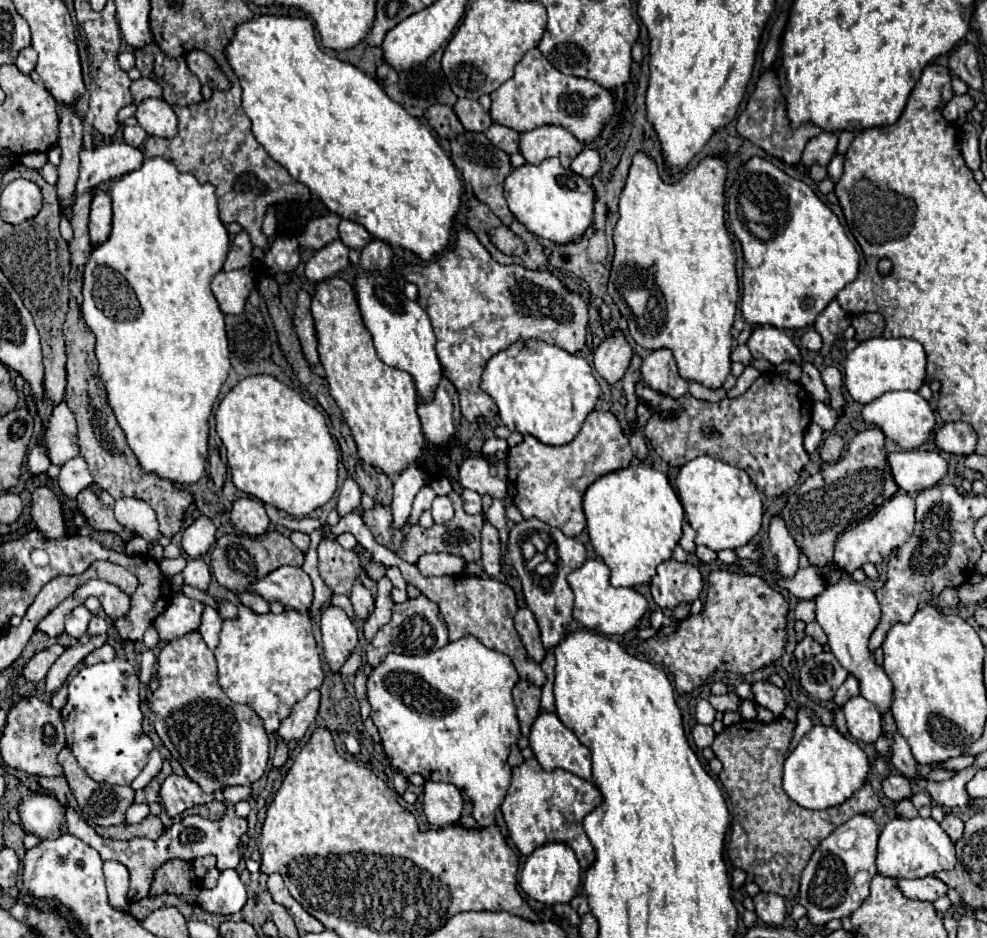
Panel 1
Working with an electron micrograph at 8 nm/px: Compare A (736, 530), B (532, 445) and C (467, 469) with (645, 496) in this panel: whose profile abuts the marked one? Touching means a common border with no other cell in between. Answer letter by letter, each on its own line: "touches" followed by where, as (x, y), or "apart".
A: touches (680, 502)
B: touches (595, 481)
C: apart

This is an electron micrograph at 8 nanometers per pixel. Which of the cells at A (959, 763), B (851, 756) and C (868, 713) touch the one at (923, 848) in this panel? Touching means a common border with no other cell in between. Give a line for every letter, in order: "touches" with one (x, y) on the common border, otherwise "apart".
A: apart
B: apart
C: apart

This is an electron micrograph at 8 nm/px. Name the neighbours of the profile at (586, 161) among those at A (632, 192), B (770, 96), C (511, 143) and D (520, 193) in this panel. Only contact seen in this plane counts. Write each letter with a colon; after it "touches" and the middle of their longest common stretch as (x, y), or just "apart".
A: apart
B: apart
C: apart
D: touches (578, 173)

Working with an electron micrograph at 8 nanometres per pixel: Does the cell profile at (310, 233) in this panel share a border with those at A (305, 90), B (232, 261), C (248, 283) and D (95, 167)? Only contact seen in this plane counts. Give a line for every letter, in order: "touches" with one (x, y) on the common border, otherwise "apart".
A: touches (337, 214)
B: apart
C: apart
D: apart

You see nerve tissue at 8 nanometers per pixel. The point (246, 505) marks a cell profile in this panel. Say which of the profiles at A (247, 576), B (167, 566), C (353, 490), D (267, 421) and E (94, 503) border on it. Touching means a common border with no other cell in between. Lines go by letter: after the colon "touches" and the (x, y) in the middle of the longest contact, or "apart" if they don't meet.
A: touches (251, 536)
B: apart
C: apart
D: touches (256, 499)
E: apart

